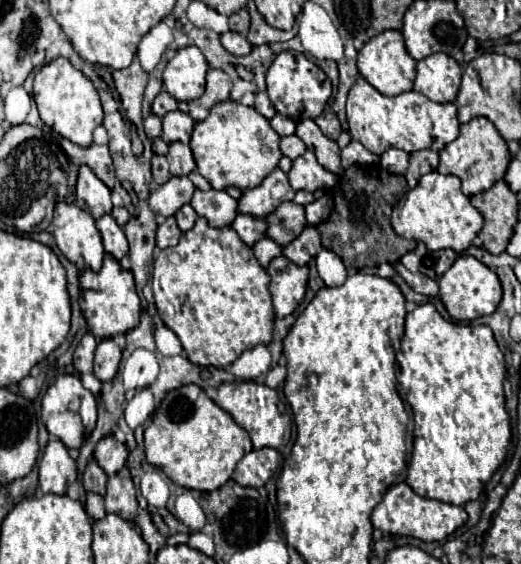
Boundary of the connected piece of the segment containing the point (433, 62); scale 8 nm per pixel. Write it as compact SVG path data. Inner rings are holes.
M433 53L417 63L415 91L423 93L435 103L449 103L461 89L461 75L463 69L453 57Z

